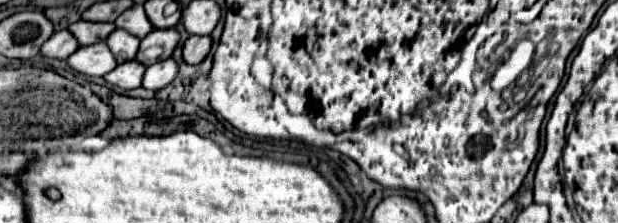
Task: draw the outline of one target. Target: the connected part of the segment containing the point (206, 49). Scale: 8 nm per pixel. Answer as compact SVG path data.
M192 35L186 43L184 43L184 61L190 63L190 65L198 65L206 59L206 55L210 53L210 47L212 47L212 37L210 35L204 35L204 37L198 37L198 35Z

